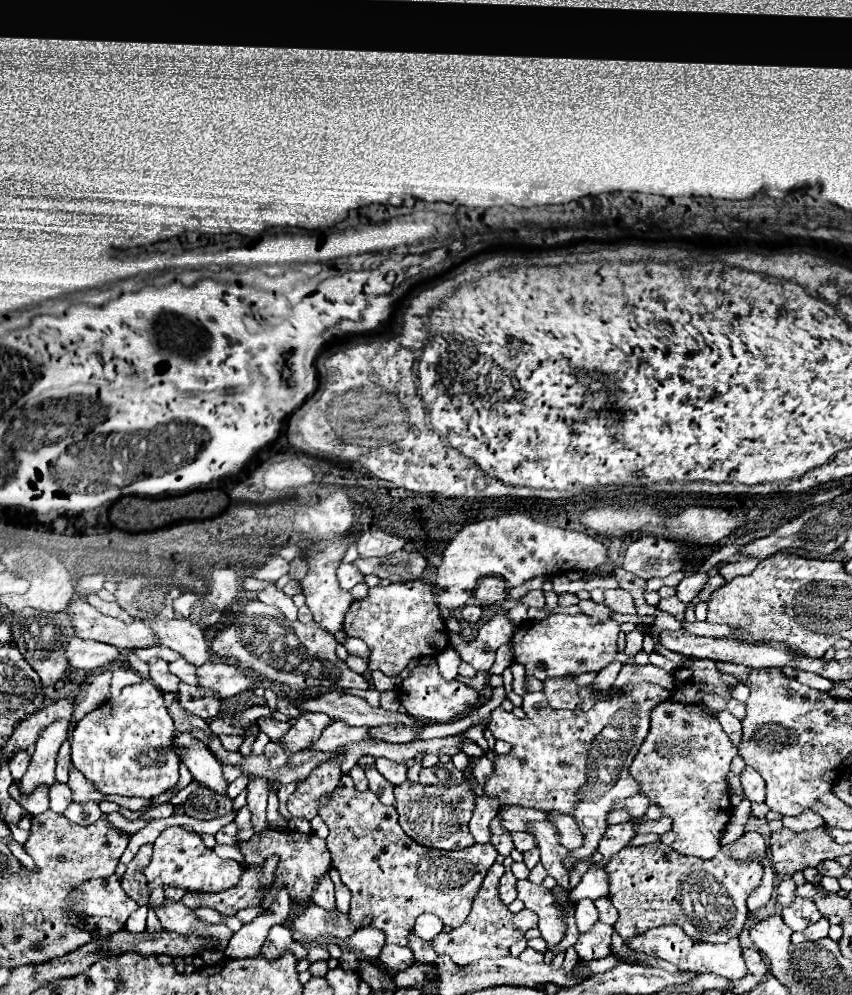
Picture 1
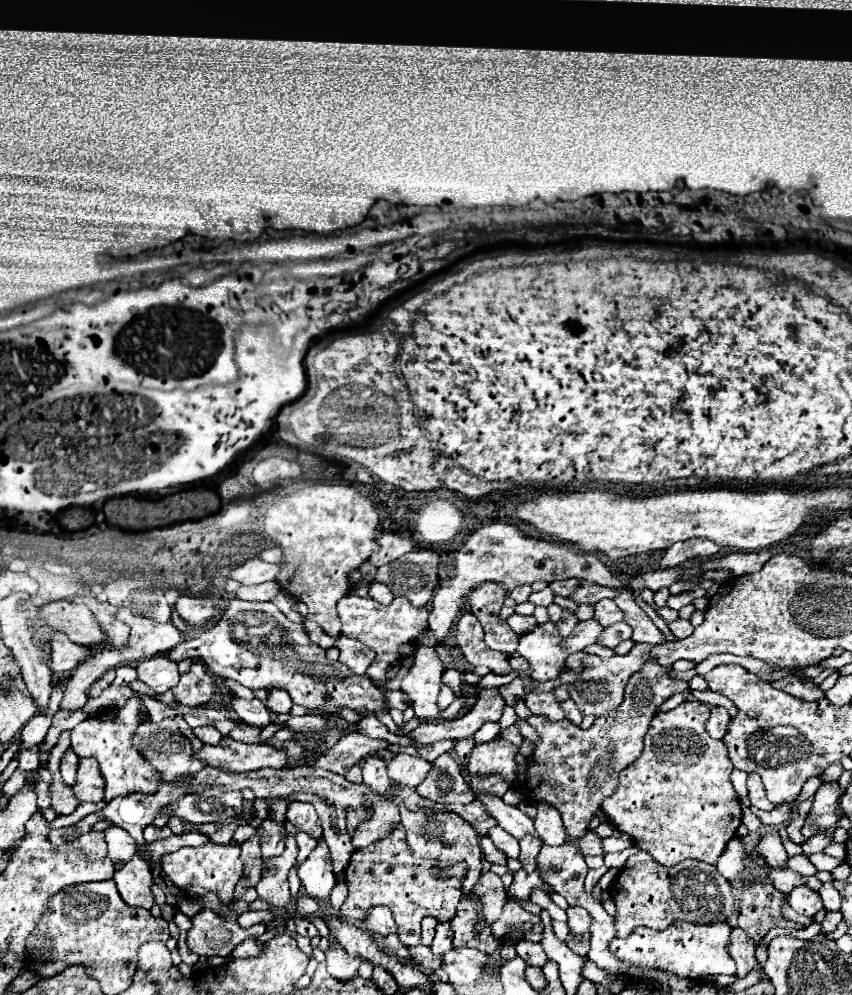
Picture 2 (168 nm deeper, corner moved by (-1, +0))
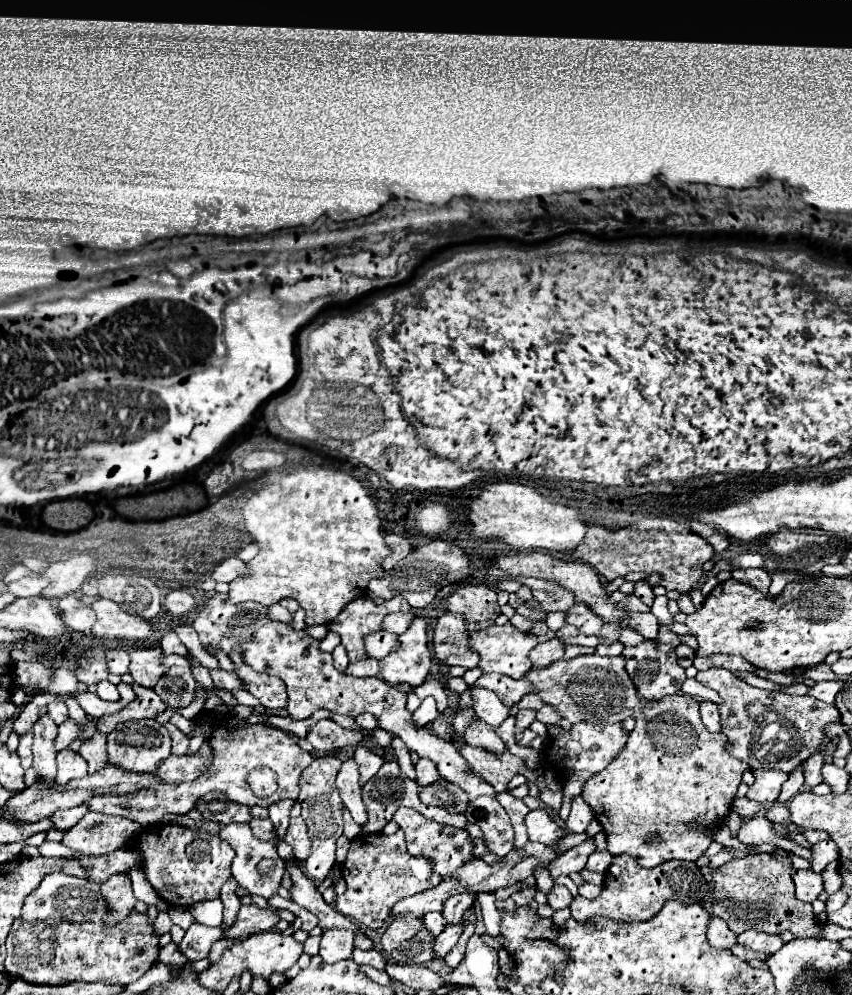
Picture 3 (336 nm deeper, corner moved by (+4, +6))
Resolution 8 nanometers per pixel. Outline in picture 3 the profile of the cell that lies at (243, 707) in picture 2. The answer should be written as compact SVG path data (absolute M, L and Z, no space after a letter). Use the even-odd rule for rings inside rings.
M221 668L211 670L211 678L213 678L213 684L215 684L217 690L229 690L229 692L233 692L233 690L245 690L245 684L239 682L239 678L235 674L225 672Z

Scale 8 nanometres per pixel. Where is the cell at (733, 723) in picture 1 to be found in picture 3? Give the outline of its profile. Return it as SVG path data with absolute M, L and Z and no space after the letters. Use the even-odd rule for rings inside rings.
M701 702L701 720L709 732L721 732L719 724L719 706L715 702Z

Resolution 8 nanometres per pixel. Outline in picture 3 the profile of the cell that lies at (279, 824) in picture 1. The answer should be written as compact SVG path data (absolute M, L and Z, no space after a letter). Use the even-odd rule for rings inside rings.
M229 824L221 832L221 838L227 840L237 854L231 864L231 870L239 886L243 886L249 894L259 894L263 898L271 898L273 894L277 894L281 886L281 876L285 872L285 862L277 854L277 846L271 846L271 842L259 842L259 838L251 834L249 824ZM253 868L255 868L255 874L253 874Z

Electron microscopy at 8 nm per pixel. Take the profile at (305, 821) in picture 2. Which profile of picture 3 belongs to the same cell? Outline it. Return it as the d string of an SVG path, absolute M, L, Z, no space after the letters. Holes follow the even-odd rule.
M295 802L293 810L291 810L291 822L289 822L289 830L287 830L285 842L289 846L293 846L293 852L295 852L297 860L305 860L307 858L307 854L309 854L309 834L307 834L305 820L301 818L299 802Z

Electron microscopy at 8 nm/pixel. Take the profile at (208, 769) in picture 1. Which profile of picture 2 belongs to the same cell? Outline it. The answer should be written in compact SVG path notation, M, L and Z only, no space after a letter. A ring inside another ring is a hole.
M164 718L162 722L150 722L150 720L140 722L132 736L132 746L154 766L154 770L160 774L164 782L170 782L182 774L194 774L206 766L206 764L200 764L200 760L190 760L194 754L190 740L180 732L174 734L174 720L170 718Z

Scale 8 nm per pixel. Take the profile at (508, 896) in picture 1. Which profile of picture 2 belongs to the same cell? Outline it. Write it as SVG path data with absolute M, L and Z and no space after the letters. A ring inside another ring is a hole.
M518 870L514 872L514 880L510 884L510 894L518 900L530 900L530 894L534 888L540 888L542 892L550 894L550 886L546 884L546 880L540 876L540 870L534 872L526 872L526 870Z

